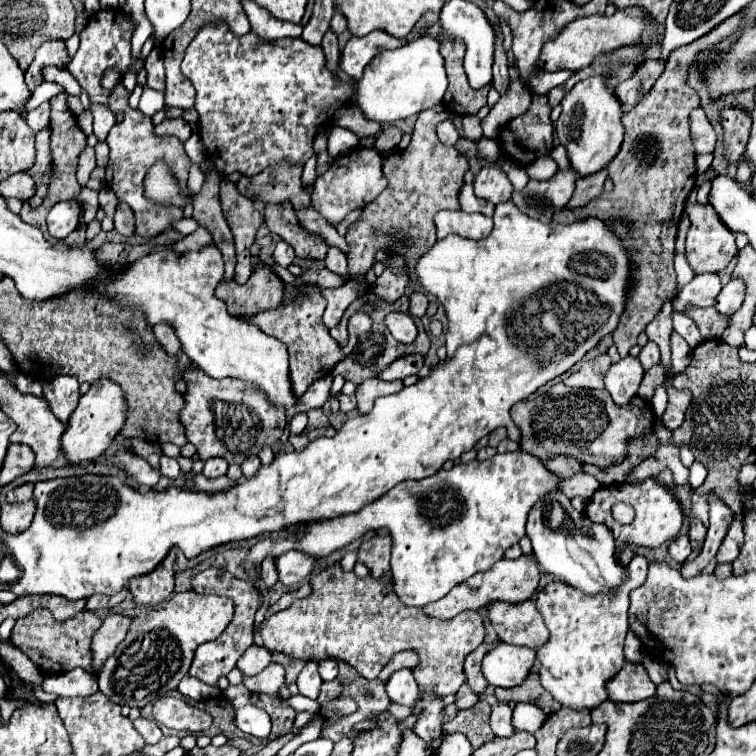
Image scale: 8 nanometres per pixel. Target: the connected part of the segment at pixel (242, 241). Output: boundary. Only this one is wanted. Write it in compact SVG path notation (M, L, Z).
M223 179L221 181L221 209L225 213L225 219L231 227L231 233L235 237L235 249L237 249L237 267L235 267L235 281L245 283L251 275L253 257L251 257L251 245L255 241L255 233L263 223L263 215L255 209L253 201L243 197L235 183Z

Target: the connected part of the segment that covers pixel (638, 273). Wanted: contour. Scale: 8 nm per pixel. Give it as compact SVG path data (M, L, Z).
M737 13L711 29L711 33L699 37L699 41L673 49L653 91L647 93L635 109L623 115L625 141L615 159L607 165L609 179L615 183L613 193L601 193L583 209L563 207L555 211L553 221L557 223L571 223L585 215L595 215L625 237L627 249L637 251L631 253L635 269L631 271L631 295L627 297L627 309L613 333L613 341L621 357L627 357L629 349L637 345L637 335L659 313L663 301L673 297L677 285L673 269L675 235L685 211L685 199L695 185L695 149L689 135L689 113L701 103L697 91L689 85L689 71L703 51L735 33L741 19L743 13Z

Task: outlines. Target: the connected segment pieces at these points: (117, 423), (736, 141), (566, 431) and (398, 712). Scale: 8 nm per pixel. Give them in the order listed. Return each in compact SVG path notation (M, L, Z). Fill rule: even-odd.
M109 379L95 381L89 387L89 391L81 397L77 409L69 419L67 431L63 433L61 445L63 445L67 463L83 465L103 455L111 447L115 435L123 429L121 425L125 419L127 419L127 399L123 399L123 389L119 389L119 385L115 385L115 381L109 381Z
M725 107L721 111L721 127L723 127L723 149L725 161L729 165L737 165L743 159L743 149L751 131L751 113L743 107Z
M547 383L529 399L519 401L511 409L511 419L525 437L525 451L539 459L551 459L557 455L573 457L581 463L607 467L621 463L625 457L625 443L639 433L649 433L653 427L653 407L641 397L633 399L631 405L619 407L611 395L595 389L571 389L565 383Z
M391 701L391 703L389 703L389 707L387 707L387 713L391 713L391 715L397 719L401 730L405 728L402 725L405 717L409 717L412 714L412 711L412 708L403 705L395 705L393 701Z

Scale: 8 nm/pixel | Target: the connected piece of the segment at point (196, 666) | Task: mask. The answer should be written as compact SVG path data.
M209 567L201 573L197 573L193 577L193 589L197 593L207 593L207 591L215 591L217 587L217 593L219 595L227 595L235 601L235 617L233 621L227 625L227 629L219 635L219 639L215 641L209 641L205 645L199 645L199 649L195 651L195 659L191 663L191 669L189 669L189 675L191 677L197 677L201 679L203 683L207 685L217 685L219 677L225 677L231 669L234 669L239 661L239 657L245 653L245 649L253 643L253 623L255 623L255 613L261 605L261 591L249 583L249 581L243 581L243 579L237 579L233 577L229 571L225 569L215 569L215 567Z

